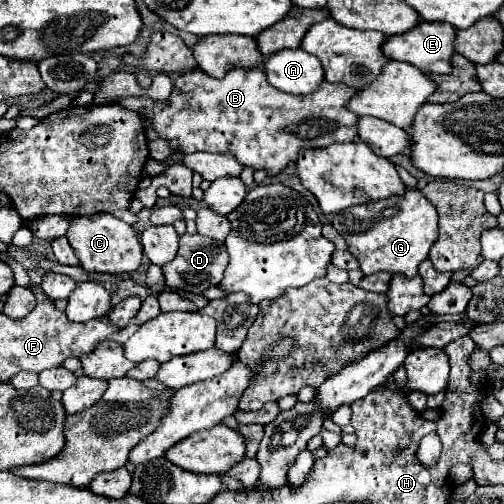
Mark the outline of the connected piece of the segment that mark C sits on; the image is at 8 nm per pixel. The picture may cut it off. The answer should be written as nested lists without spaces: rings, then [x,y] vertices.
[[[97,212],[89,216],[73,216],[71,226],[67,230],[67,238],[87,272],[101,274],[131,274],[141,266],[143,246],[135,232],[135,228],[127,222],[121,222],[113,214]]]

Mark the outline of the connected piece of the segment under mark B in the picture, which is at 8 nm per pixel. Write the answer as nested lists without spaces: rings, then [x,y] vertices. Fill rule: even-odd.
[[[233,68],[221,80],[201,72],[185,72],[175,80],[173,94],[169,104],[157,104],[149,98],[115,98],[115,102],[123,108],[145,114],[151,122],[159,138],[169,140],[169,146],[181,150],[185,154],[191,152],[229,152],[243,166],[251,166],[255,170],[265,168],[269,174],[281,172],[289,162],[297,160],[297,152],[303,148],[325,148],[335,142],[353,142],[357,140],[357,122],[359,116],[347,110],[347,102],[357,92],[345,84],[329,84],[323,82],[321,90],[311,96],[293,96],[277,90],[267,82],[263,68]]]

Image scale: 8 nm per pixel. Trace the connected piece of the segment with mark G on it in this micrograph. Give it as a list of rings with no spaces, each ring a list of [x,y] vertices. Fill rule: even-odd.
[[[405,188],[405,194],[351,206],[333,216],[335,230],[347,242],[347,248],[357,256],[365,274],[391,272],[413,278],[417,266],[429,256],[431,244],[437,240],[437,210],[419,188]]]

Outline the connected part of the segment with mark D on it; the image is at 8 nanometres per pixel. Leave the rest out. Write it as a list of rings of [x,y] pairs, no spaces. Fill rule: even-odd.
[[[183,234],[179,240],[177,256],[169,264],[163,266],[165,286],[171,290],[201,294],[203,290],[217,286],[217,282],[221,282],[227,260],[229,260],[229,256],[227,256],[223,242],[217,242],[213,238],[205,238],[201,234]]]

